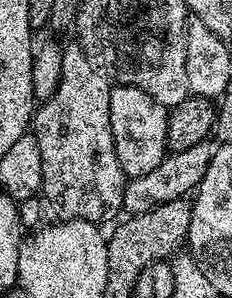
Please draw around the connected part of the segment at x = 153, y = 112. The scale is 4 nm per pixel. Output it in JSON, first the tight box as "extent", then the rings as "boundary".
{"extent":[110,87,169,179],"boundary":[[[112,87],[110,93],[110,129],[114,137],[114,149],[118,165],[128,179],[142,177],[158,169],[168,151],[166,125],[169,108],[163,107],[150,93],[142,93],[137,87]]]}

